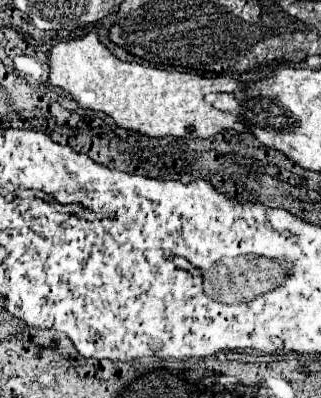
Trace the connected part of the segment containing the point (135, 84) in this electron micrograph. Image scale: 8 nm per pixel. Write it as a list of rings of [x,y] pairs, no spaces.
[[[89,32],[81,38],[59,42],[49,52],[49,82],[59,82],[59,88],[69,92],[81,108],[91,108],[109,114],[119,126],[137,130],[145,136],[175,136],[175,138],[209,138],[215,136],[221,130],[233,128],[237,132],[245,132],[245,124],[239,120],[233,112],[221,112],[215,110],[211,104],[207,104],[203,98],[209,92],[231,92],[235,88],[241,88],[241,82],[227,76],[217,78],[205,78],[189,72],[177,72],[177,70],[159,69],[154,66],[138,64],[137,62],[123,62],[119,60],[97,36],[97,32]]]

